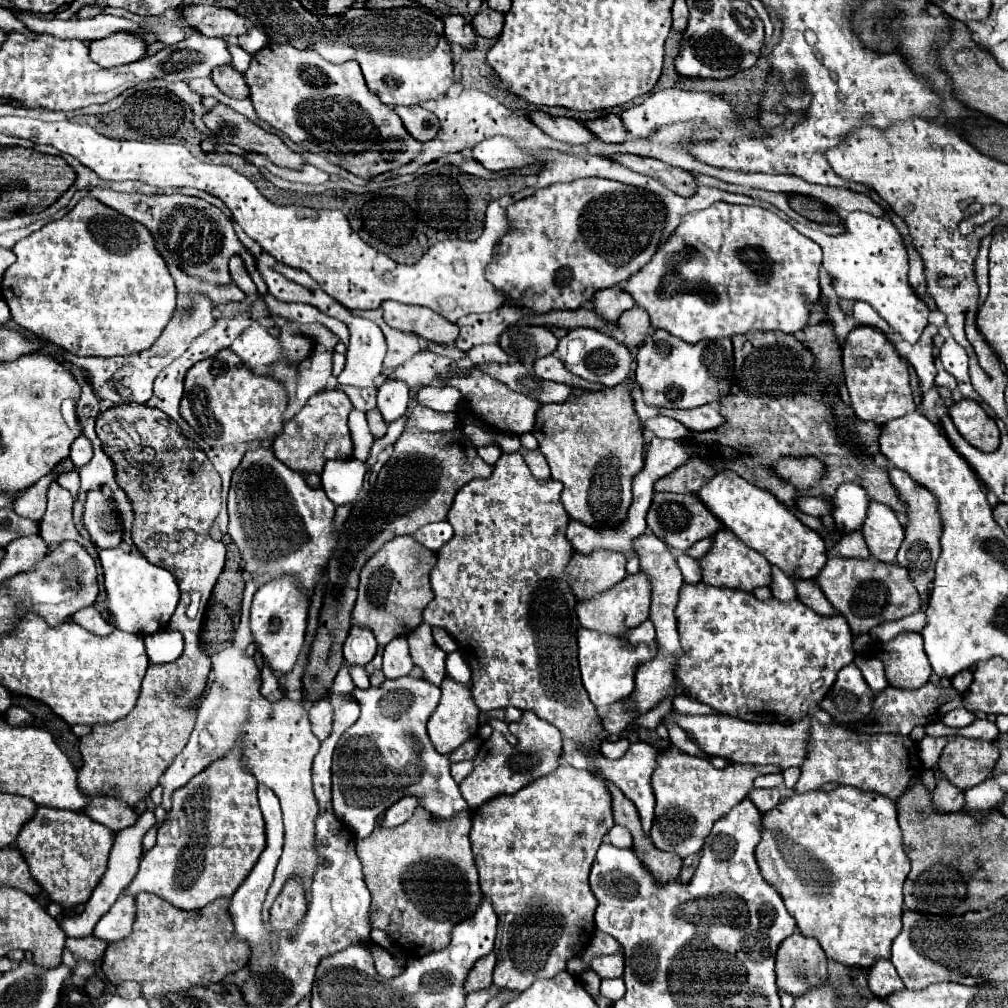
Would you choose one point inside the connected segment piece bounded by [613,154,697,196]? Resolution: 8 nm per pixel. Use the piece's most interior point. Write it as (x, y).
(682, 182)

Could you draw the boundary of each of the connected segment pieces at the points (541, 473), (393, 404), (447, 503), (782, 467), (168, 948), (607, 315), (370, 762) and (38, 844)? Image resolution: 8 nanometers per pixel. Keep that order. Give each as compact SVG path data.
M539 450L523 452L523 458L525 458L529 470L533 472L533 476L535 476L537 480L547 480L547 478L549 478L549 466L547 466L547 460L545 460L545 456L543 456Z
M387 378L377 390L377 408L383 414L385 422L391 424L405 414L409 404L409 386L401 380Z
M405 428L393 444L393 456L377 474L375 486L353 504L351 516L339 532L337 550L327 564L329 580L325 584L319 630L303 674L303 690L307 704L315 704L329 692L343 664L343 644L351 628L351 612L357 598L359 572L365 562L395 536L415 534L425 524L443 522L449 514L455 494L467 482L491 476L491 466L487 462L481 462L477 448L471 442L461 444L461 440L465 440L461 428L441 432Z
M781 458L773 464L773 472L799 490L799 494L795 496L797 500L821 480L825 464L817 458Z
M139 894L137 896L137 914L133 922L133 932L119 940L109 944L109 950L105 952L105 960L101 964L101 970L109 982L125 982L135 980L141 984L141 996L145 1000L163 998L169 992L181 992L189 990L193 986L207 986L211 982L221 982L227 974L233 974L249 962L249 944L245 940L235 938L233 920L229 914L229 900L231 898L217 898L205 908L199 910L179 910L165 902L163 898L155 894Z
M617 286L597 292L593 300L593 310L597 310L597 314L601 314L609 322L617 322L619 316L625 310L631 310L633 306L635 306L633 298L623 288Z
M421 622L407 640L411 658L425 672L425 678L403 676L385 680L379 688L363 690L361 716L339 738L333 754L335 816L353 830L355 838L367 838L375 828L375 818L403 796L415 796L421 808L439 818L453 818L469 810L459 784L451 778L449 758L441 756L427 736L427 720L439 704L439 684L445 678L447 654L435 644L432 627L427 622Z
M37 806L35 816L25 822L11 846L15 846L31 870L31 878L49 894L51 902L75 908L91 898L93 888L107 870L113 830L91 820L83 812Z

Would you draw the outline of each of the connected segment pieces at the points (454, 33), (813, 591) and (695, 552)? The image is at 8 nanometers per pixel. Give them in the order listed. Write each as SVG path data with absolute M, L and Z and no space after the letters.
M431 12L435 14L439 20L443 20L443 26L445 26L445 36L449 42L455 42L463 48L473 48L473 40L475 40L475 32L471 30L471 24L465 22L465 18L461 14L437 14L437 12Z
M795 580L795 590L797 590L797 600L809 606L811 610L815 610L817 614L821 616L835 614L833 606L829 604L829 600L825 598L825 594L821 592L815 580Z
M705 538L705 540L701 540L701 542L695 542L691 548L687 548L683 554L687 554L687 556L691 556L691 558L701 558L701 556L705 556L705 552L709 550L709 546L711 546L711 538Z

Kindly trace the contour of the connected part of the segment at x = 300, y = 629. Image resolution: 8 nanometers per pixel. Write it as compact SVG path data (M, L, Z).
M279 578L263 584L251 604L251 632L253 640L257 644L257 650L263 654L265 662L271 666L275 674L287 674L293 670L299 652L303 648L305 628L307 628L307 612L309 612L309 600L307 596L297 588L293 578Z

